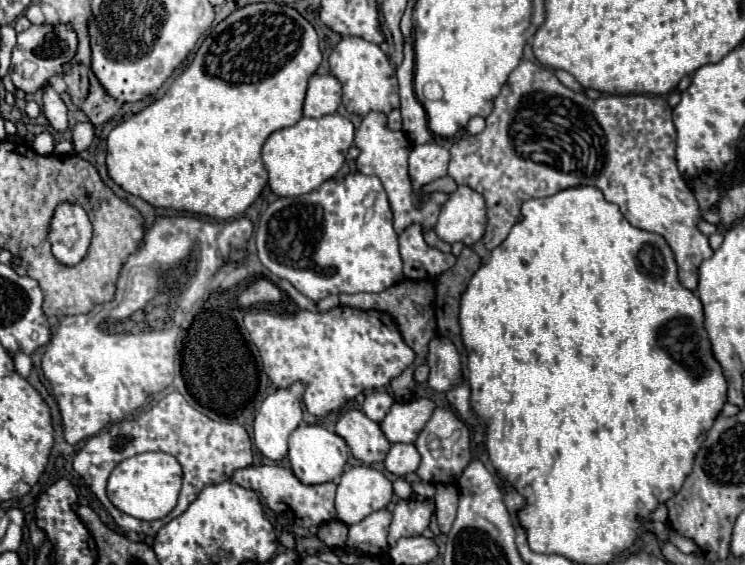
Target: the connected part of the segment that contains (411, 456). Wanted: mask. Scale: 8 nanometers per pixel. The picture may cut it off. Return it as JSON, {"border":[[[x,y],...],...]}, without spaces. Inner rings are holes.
{"border":[[[392,444],[384,466],[394,476],[406,476],[408,472],[414,472],[420,464],[420,454],[414,448],[414,444]]]}

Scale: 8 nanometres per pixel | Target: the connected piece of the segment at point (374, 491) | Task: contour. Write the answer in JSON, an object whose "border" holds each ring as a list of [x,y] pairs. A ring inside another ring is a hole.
{"border":[[[370,466],[348,468],[336,492],[338,520],[346,526],[358,524],[372,512],[388,508],[392,496],[392,482],[382,472]]]}

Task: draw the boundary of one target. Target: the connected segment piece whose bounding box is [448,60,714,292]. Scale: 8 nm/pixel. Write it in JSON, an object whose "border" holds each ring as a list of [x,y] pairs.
{"border":[[[522,60],[494,100],[494,110],[486,118],[484,132],[476,136],[464,136],[450,148],[452,158],[448,176],[484,196],[488,226],[482,240],[488,250],[494,250],[494,246],[506,238],[510,226],[518,222],[518,206],[524,200],[550,196],[558,190],[564,190],[566,186],[598,186],[604,198],[616,204],[632,226],[662,234],[666,238],[678,262],[680,282],[694,292],[698,286],[698,266],[714,252],[708,244],[708,236],[698,230],[698,222],[702,222],[700,206],[676,168],[674,148],[676,128],[672,122],[672,108],[666,98],[650,94],[628,94],[600,96],[590,100],[586,94],[566,88],[552,70],[530,60]]]}

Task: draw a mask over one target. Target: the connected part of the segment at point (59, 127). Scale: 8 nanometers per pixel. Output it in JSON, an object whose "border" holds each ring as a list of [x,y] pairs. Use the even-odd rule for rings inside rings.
{"border":[[[50,84],[44,88],[44,116],[48,118],[50,126],[56,132],[66,132],[68,130],[66,106],[64,106],[62,98],[54,92],[54,88]]]}

